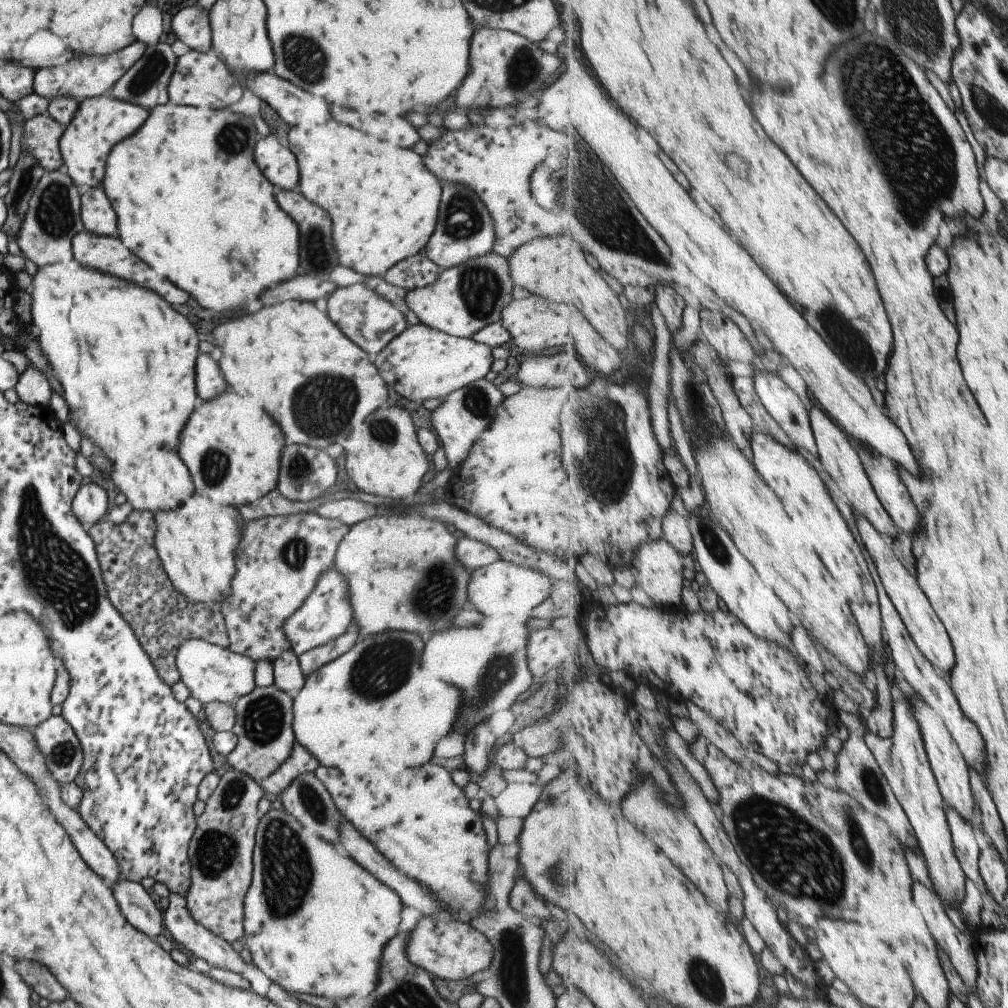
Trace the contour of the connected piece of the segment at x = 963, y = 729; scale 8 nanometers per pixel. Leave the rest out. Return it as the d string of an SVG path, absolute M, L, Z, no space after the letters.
M865 548L864 553L868 558L870 569L874 574L874 579L878 586L880 607L884 621L884 638L889 644L895 666L902 672L910 686L933 707L933 710L936 710L945 719L951 734L955 737L957 744L959 744L960 749L965 755L966 761L970 764L970 768L975 767L977 770L983 770L983 768L985 768L985 742L983 742L983 738L981 738L977 726L963 714L963 710L961 710L961 706L959 706L959 702L957 702L957 696L953 694L949 682L947 682L943 676L937 674L937 669L934 667L934 664L917 646L916 640L911 636L910 630L904 623L895 603L891 600L886 588L880 582L880 574L877 572L877 567Z

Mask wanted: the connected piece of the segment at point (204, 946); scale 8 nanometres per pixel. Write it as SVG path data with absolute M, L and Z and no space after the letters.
M169 893L167 908L163 912L163 926L169 932L169 936L178 944L181 944L185 950L189 950L196 958L205 960L210 967L217 967L239 974L249 967L250 963L243 962L239 953L235 952L228 942L225 942L220 936L213 934L210 930L203 928L201 924L195 922L187 910L185 897Z

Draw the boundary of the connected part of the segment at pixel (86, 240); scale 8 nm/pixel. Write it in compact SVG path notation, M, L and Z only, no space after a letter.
M83 230L73 236L71 252L79 264L137 284L143 282L139 274L147 270L145 262L137 260L116 235L96 235Z

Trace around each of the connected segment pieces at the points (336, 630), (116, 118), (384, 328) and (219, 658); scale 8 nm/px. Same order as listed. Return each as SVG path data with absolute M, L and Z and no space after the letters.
M333 565L329 570L323 570L319 574L315 588L309 592L301 607L283 622L285 640L289 640L290 650L299 657L303 652L323 646L334 637L341 636L351 624L350 619L351 606L347 600L347 582Z
M107 94L84 98L78 103L71 120L61 133L58 147L62 164L79 192L102 186L104 160L111 146L139 128L147 117L148 110L145 107L107 96Z
M364 284L335 287L326 299L325 313L353 344L367 354L369 352L378 353L406 327L403 312Z
M202 639L183 641L175 652L174 662L179 681L185 684L189 695L199 701L201 705L215 701L232 705L241 696L249 694L255 688L254 662L209 641Z

